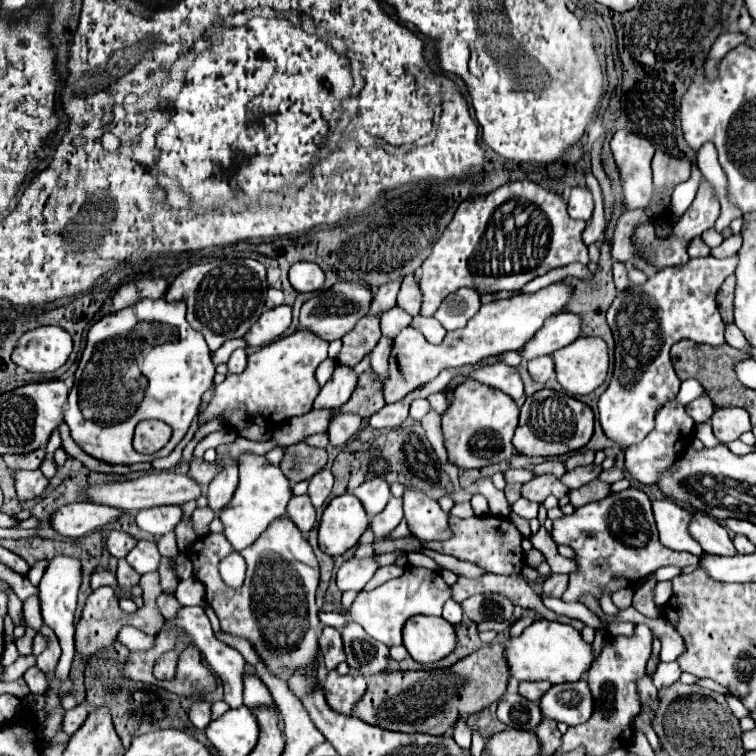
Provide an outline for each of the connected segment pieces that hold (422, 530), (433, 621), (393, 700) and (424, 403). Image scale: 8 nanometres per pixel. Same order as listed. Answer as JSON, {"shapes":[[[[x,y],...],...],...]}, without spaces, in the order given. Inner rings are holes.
{"shapes":[[[[406,486],[404,492],[404,518],[410,532],[418,540],[448,540],[448,514],[440,504],[428,498],[422,490]]],[[[414,616],[404,626],[404,646],[416,662],[432,664],[456,648],[456,632],[444,618]]],[[[486,644],[446,670],[382,672],[380,676],[372,676],[366,696],[360,700],[360,704],[356,704],[354,714],[360,720],[386,730],[444,736],[460,718],[498,702],[508,688],[508,678],[510,666],[504,656],[504,646]]],[[[414,400],[414,402],[410,404],[410,416],[412,416],[414,420],[418,420],[418,422],[420,422],[430,410],[432,410],[432,406],[430,406],[428,400]]]]}

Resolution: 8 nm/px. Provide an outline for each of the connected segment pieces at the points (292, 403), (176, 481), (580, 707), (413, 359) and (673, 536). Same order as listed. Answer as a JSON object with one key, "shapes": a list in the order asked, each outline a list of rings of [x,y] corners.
{"shapes":[[[[296,330],[288,338],[280,338],[262,350],[248,356],[248,366],[242,374],[228,374],[222,384],[214,388],[212,400],[204,406],[198,426],[210,420],[220,420],[232,426],[238,436],[252,424],[270,426],[274,414],[294,414],[302,416],[312,410],[314,398],[320,392],[316,382],[316,368],[328,358],[328,342],[312,336],[308,330]]],[[[158,472],[158,474],[144,474],[136,480],[88,488],[86,496],[90,502],[96,502],[96,504],[108,504],[108,506],[114,506],[114,508],[120,508],[126,512],[138,512],[138,510],[154,508],[154,506],[182,506],[190,500],[198,500],[202,496],[202,486],[184,474]]],[[[578,680],[576,684],[552,686],[540,698],[540,710],[544,718],[564,722],[568,726],[586,722],[592,714],[592,694],[588,692],[586,680]]],[[[404,328],[396,338],[394,338],[394,346],[392,346],[389,357],[388,378],[378,376],[376,372],[372,372],[372,376],[376,380],[382,382],[382,394],[386,404],[394,404],[404,400],[412,390],[416,390],[420,384],[436,378],[440,374],[440,370],[456,366],[456,348],[442,348],[442,346],[432,346],[418,330],[414,328]]],[[[658,500],[654,506],[654,518],[660,532],[660,542],[676,552],[690,552],[694,556],[700,556],[704,550],[702,546],[692,538],[688,526],[692,520],[692,514],[678,506],[672,500]]]]}

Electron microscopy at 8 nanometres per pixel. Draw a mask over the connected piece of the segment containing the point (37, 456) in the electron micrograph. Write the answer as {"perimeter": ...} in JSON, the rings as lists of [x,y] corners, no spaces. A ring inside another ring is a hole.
{"perimeter":[[[40,448],[40,452],[30,452],[24,456],[12,456],[12,454],[4,454],[2,456],[8,470],[16,472],[16,470],[36,470],[40,466],[40,462],[44,460],[44,448]]]}

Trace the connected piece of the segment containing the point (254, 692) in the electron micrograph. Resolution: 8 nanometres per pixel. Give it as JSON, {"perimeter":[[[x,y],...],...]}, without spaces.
{"perimeter":[[[248,676],[244,678],[244,704],[254,710],[254,708],[274,708],[274,700],[264,686],[264,682],[258,676]]]}

